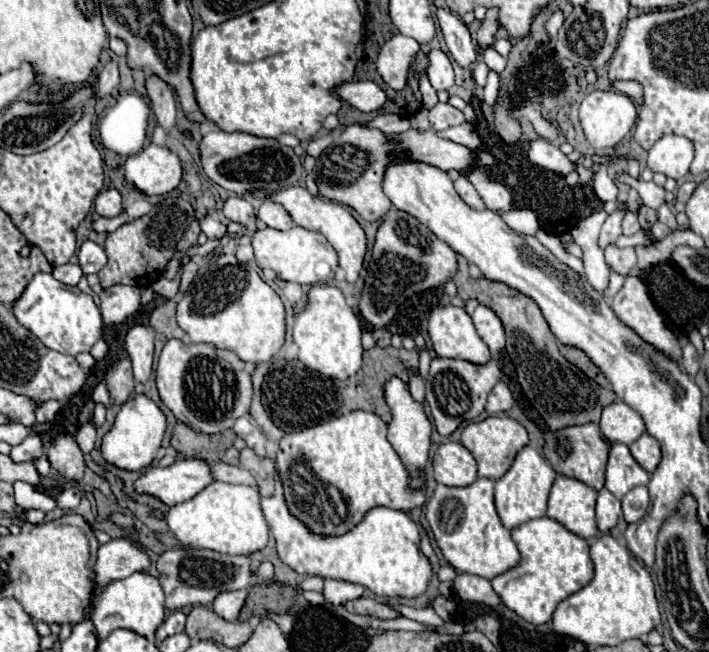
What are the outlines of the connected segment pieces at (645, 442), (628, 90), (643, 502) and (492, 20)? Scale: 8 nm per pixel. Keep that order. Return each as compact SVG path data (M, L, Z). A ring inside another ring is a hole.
M642 434L632 446L630 446L632 456L636 458L636 462L646 470L646 472L654 472L656 466L660 464L660 444L656 438L652 438L650 434Z
M616 81L613 86L630 98L635 99L634 102L638 106L643 104L643 87L640 83L636 81Z
M636 486L622 498L622 512L628 524L640 520L646 514L646 510L648 510L648 488L646 486Z
M490 8L486 18L484 18L484 22L482 22L482 26L480 26L480 30L478 30L478 34L476 34L480 46L490 46L494 42L494 34L498 32L496 18L498 18L498 10Z

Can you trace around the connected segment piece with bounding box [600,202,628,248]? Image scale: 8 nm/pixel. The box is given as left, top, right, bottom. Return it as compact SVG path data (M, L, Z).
M618 202L620 208L616 208L614 212L608 214L604 226L602 226L602 232L600 232L600 248L608 246L610 242L614 242L620 234L622 234L622 220L628 212L628 204L626 202Z

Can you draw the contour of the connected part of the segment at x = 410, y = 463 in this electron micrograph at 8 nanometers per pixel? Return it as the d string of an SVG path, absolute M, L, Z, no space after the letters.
M392 376L390 380L386 380L384 382L384 396L386 396L386 404L392 412L392 420L388 422L388 436L386 438L410 474L410 488L418 490L426 484L426 464L428 464L428 452L430 452L430 444L432 444L430 442L432 424L424 412L424 406L412 398L408 384L402 378Z

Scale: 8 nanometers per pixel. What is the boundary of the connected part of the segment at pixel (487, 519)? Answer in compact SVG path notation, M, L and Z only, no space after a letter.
M476 478L472 484L462 488L438 484L426 504L426 520L442 556L458 572L492 580L492 576L498 576L520 562L520 552L510 536L510 530L502 526L496 514L494 480L490 478Z

